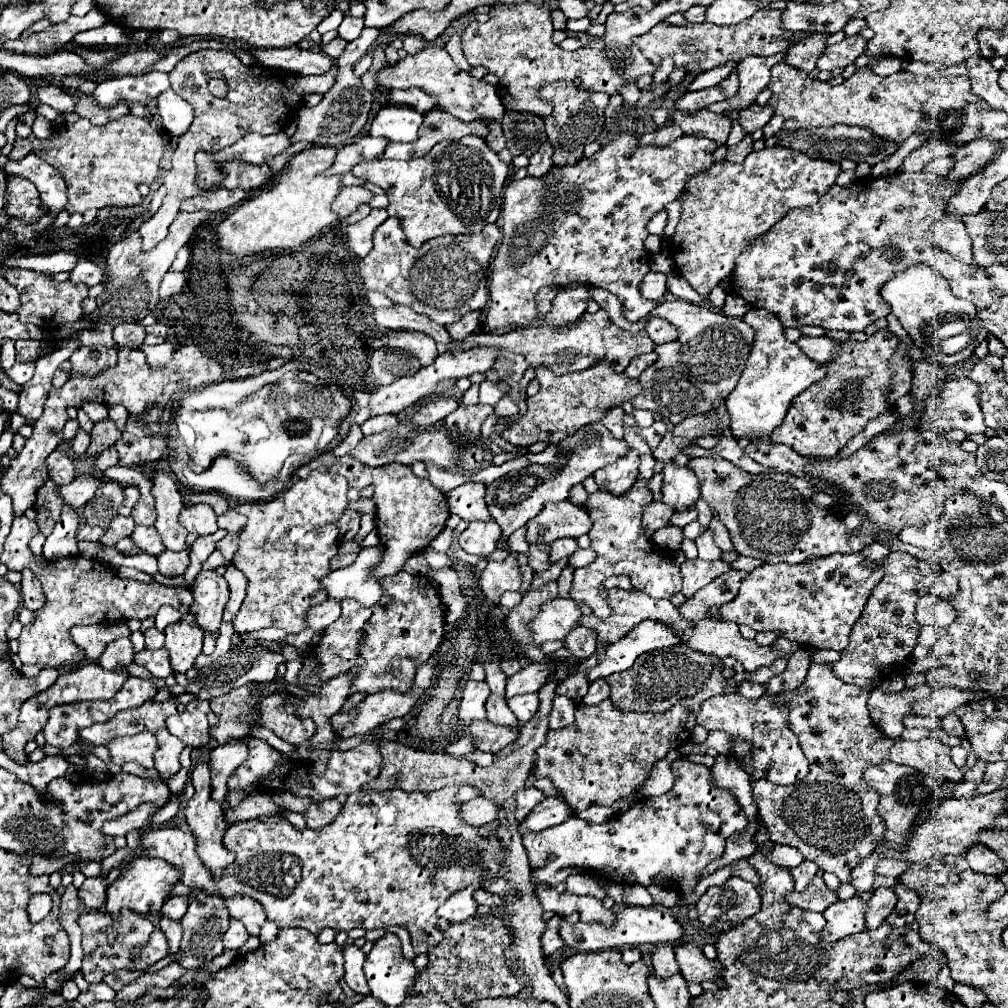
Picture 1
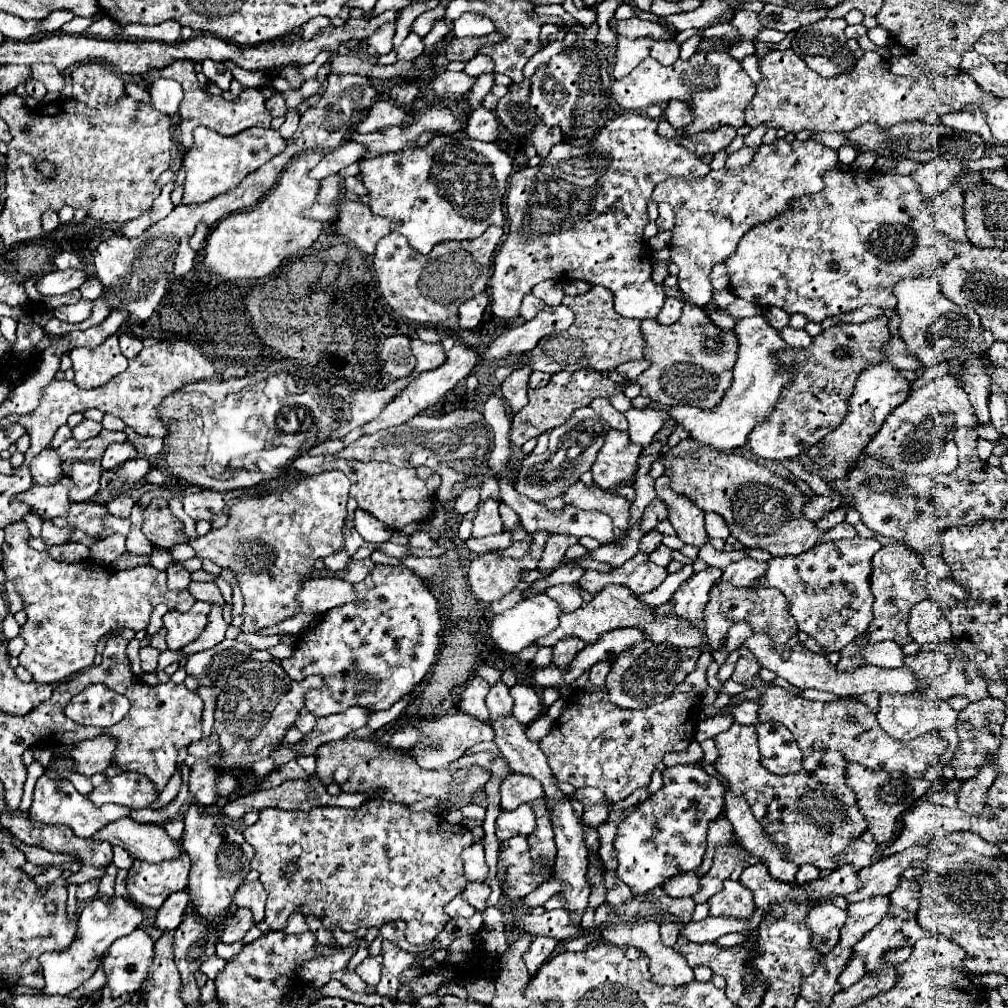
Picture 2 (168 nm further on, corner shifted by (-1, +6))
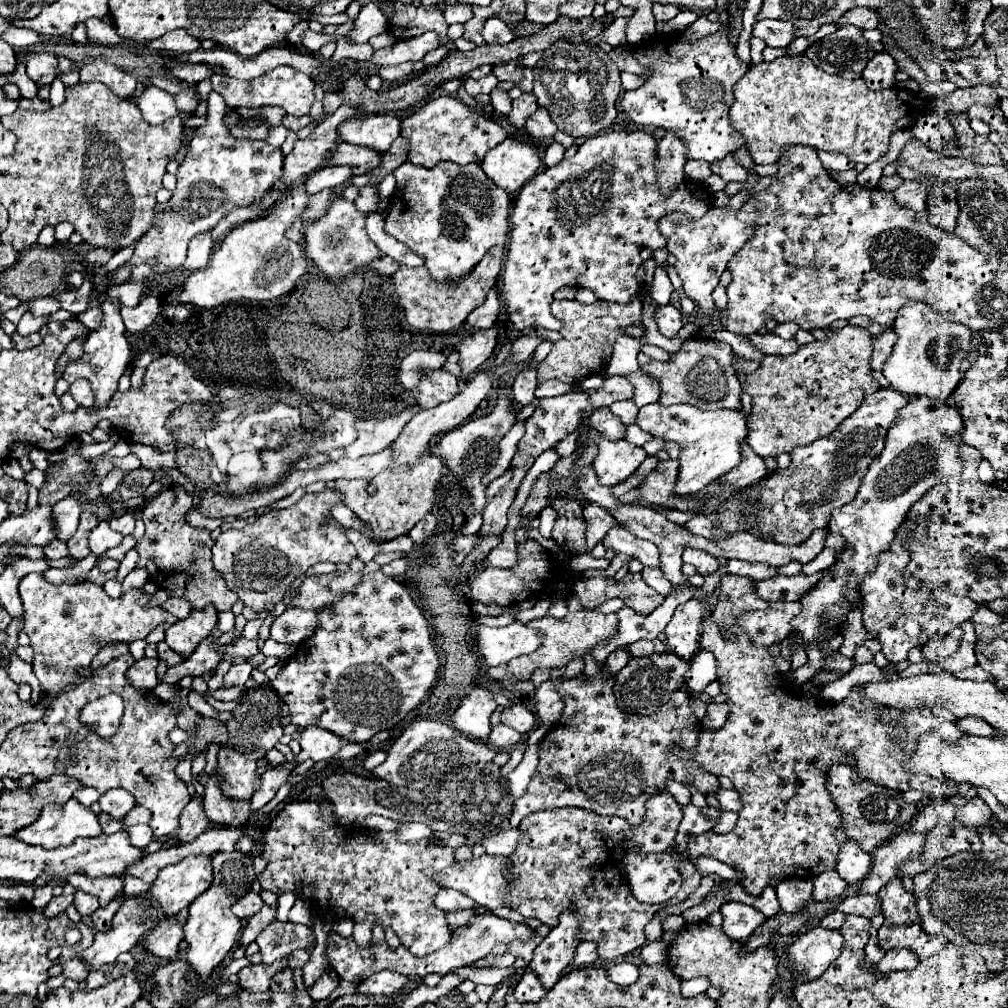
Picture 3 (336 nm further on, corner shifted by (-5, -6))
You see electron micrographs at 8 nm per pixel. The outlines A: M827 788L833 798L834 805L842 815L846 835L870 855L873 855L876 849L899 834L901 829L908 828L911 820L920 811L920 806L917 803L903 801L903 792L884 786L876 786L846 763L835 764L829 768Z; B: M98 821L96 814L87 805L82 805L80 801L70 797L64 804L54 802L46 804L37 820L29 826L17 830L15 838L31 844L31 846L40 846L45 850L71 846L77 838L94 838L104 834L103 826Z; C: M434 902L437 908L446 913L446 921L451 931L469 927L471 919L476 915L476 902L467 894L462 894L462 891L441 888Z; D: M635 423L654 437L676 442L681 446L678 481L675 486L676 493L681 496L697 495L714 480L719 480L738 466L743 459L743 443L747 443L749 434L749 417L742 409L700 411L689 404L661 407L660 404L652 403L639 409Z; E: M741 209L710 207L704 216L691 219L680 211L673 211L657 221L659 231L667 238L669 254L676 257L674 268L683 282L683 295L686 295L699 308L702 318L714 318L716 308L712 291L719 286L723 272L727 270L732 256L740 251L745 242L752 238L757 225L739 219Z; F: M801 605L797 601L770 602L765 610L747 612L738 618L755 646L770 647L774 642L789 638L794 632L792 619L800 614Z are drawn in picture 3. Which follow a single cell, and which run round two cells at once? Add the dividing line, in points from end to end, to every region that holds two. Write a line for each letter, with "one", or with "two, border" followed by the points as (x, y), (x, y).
A: one
B: one
C: two, border (473, 909), (458, 909), (446, 913)
D: one
E: one
F: one

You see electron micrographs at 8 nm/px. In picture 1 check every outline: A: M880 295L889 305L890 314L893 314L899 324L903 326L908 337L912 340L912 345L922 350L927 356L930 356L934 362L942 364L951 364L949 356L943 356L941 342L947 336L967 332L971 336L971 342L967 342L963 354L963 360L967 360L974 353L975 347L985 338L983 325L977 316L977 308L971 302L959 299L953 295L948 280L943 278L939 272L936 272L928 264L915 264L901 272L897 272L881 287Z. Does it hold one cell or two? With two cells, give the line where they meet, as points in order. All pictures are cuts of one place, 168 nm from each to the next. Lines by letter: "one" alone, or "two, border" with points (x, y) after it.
A: one

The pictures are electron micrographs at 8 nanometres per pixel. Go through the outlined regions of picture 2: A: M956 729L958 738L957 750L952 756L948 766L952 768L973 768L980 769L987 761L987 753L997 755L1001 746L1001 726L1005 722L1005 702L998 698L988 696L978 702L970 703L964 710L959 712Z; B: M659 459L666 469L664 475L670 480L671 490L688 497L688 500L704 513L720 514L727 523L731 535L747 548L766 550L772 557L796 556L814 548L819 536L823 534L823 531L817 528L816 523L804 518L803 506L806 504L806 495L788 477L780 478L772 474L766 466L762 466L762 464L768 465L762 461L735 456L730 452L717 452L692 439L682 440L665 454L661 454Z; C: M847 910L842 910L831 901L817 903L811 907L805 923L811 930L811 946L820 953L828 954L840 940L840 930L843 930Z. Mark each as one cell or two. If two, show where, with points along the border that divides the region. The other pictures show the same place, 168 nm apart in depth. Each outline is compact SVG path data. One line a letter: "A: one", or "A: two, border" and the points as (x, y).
A: one
B: one
C: one

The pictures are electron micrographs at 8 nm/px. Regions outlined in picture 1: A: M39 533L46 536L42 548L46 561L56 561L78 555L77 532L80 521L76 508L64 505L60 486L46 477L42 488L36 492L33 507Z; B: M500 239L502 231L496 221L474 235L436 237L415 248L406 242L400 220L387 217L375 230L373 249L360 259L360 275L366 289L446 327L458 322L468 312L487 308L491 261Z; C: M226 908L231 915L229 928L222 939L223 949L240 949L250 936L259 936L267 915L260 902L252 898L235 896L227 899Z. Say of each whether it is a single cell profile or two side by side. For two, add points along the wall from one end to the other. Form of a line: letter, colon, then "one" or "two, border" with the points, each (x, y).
A: two, border (63, 504), (54, 526), (46, 537)
B: one
C: two, border (231, 919), (238, 919), (250, 935)

